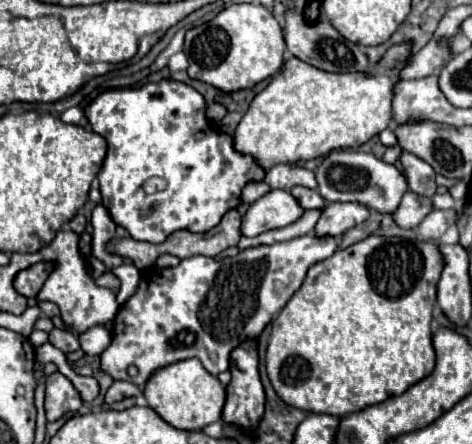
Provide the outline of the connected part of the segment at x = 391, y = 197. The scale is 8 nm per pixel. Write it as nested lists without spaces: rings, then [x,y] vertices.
[[[348,149],[330,151],[320,161],[314,175],[318,183],[318,193],[326,201],[362,201],[364,205],[370,205],[370,209],[380,213],[394,213],[398,201],[402,199],[402,193],[406,193],[408,189],[404,173],[400,173],[394,165],[376,159],[372,153],[362,151],[348,151]]]

